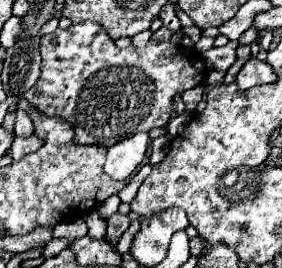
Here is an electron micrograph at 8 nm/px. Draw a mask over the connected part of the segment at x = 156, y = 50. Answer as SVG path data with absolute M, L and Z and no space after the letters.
M84 21L78 25L70 25L68 29L56 29L50 35L40 39L40 79L32 89L24 93L24 99L32 103L36 109L50 117L60 117L66 123L72 123L74 139L80 145L104 145L110 147L120 139L138 133L150 131L154 127L164 127L172 115L172 99L180 91L192 89L202 83L206 77L206 65L200 53L194 53L182 45L170 43L172 31L162 27L158 29L146 49L138 49L134 45L126 49L118 49L114 39L92 21Z

